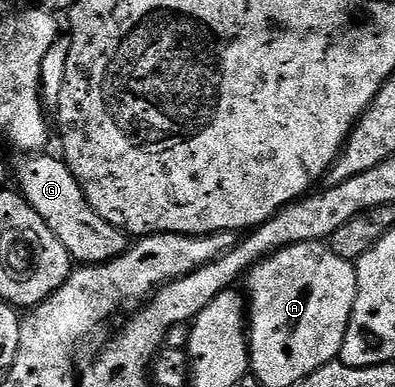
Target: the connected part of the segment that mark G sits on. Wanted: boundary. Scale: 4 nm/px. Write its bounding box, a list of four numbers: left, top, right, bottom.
[18,154,129,265]

